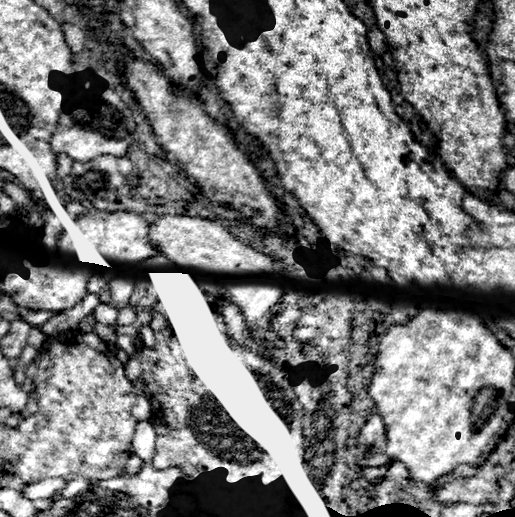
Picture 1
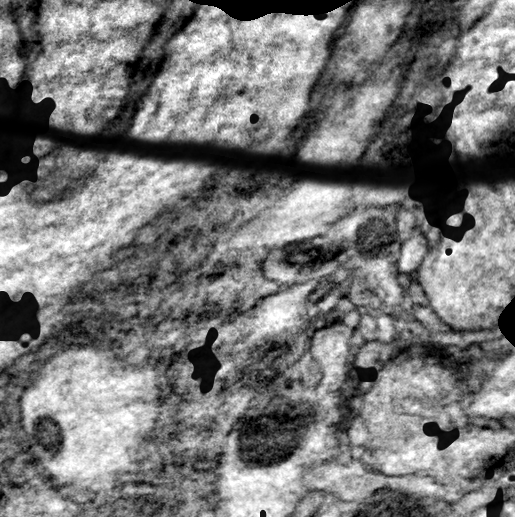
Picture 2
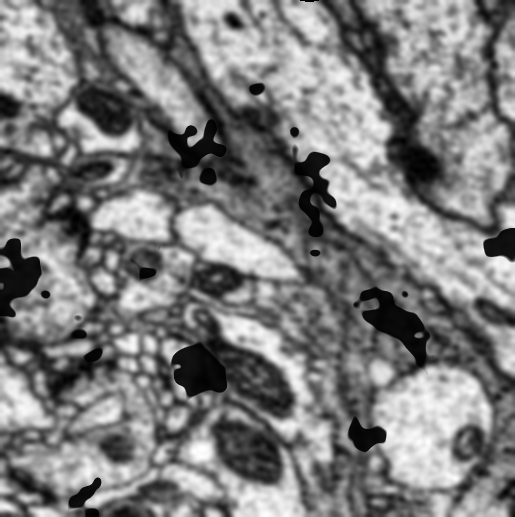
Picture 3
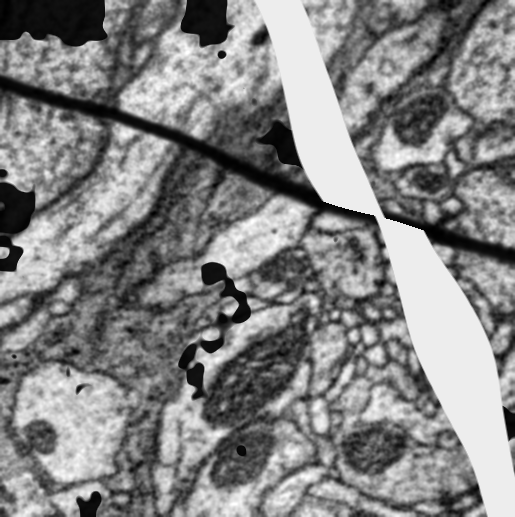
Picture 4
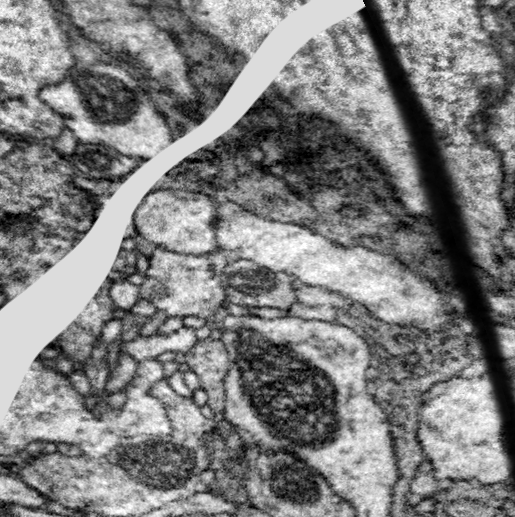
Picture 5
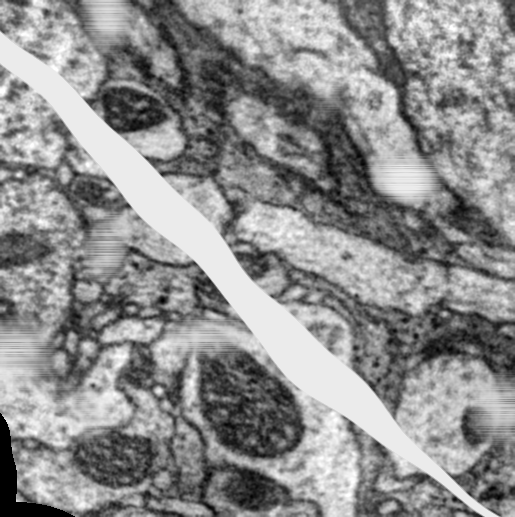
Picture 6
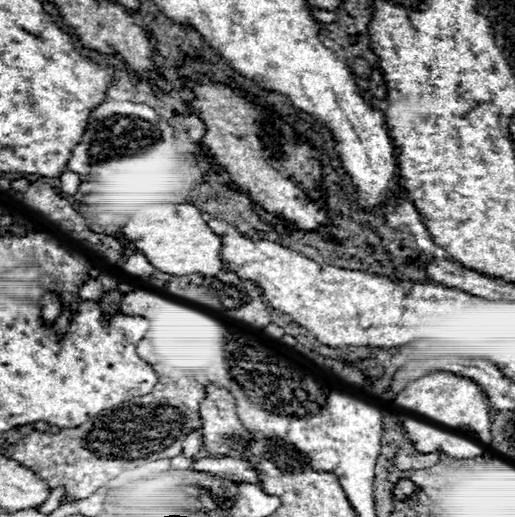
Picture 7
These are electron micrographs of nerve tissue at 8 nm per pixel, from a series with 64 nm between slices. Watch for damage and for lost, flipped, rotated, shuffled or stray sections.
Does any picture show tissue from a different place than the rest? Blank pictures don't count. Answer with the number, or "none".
none

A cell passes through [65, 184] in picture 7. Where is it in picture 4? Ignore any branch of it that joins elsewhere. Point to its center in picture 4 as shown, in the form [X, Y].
[455, 168]

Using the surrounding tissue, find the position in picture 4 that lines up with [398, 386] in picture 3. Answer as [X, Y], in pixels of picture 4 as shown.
[108, 383]

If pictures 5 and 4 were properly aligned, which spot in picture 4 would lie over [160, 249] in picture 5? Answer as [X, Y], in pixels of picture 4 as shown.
[361, 228]

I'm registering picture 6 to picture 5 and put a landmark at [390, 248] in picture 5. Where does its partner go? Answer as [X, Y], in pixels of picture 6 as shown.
[359, 233]

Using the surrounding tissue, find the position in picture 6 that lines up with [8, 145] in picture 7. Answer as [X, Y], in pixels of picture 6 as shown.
[9, 135]

